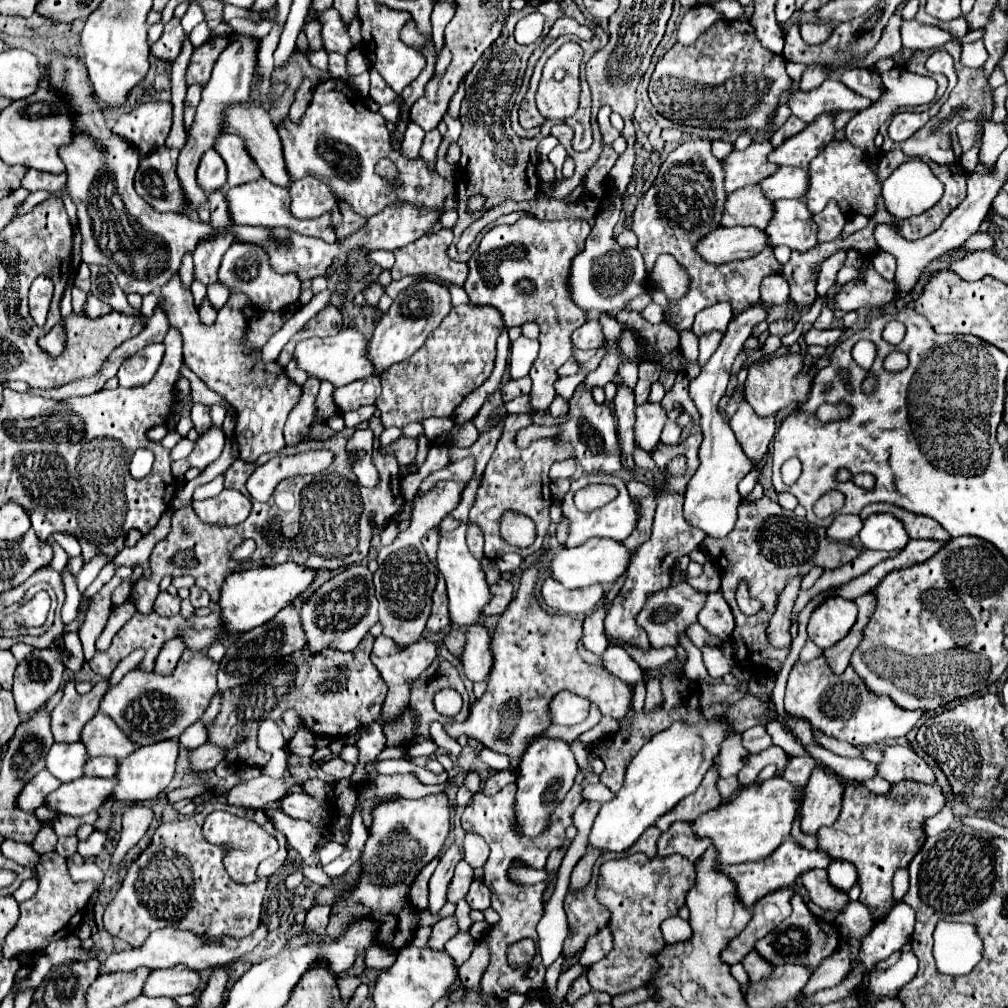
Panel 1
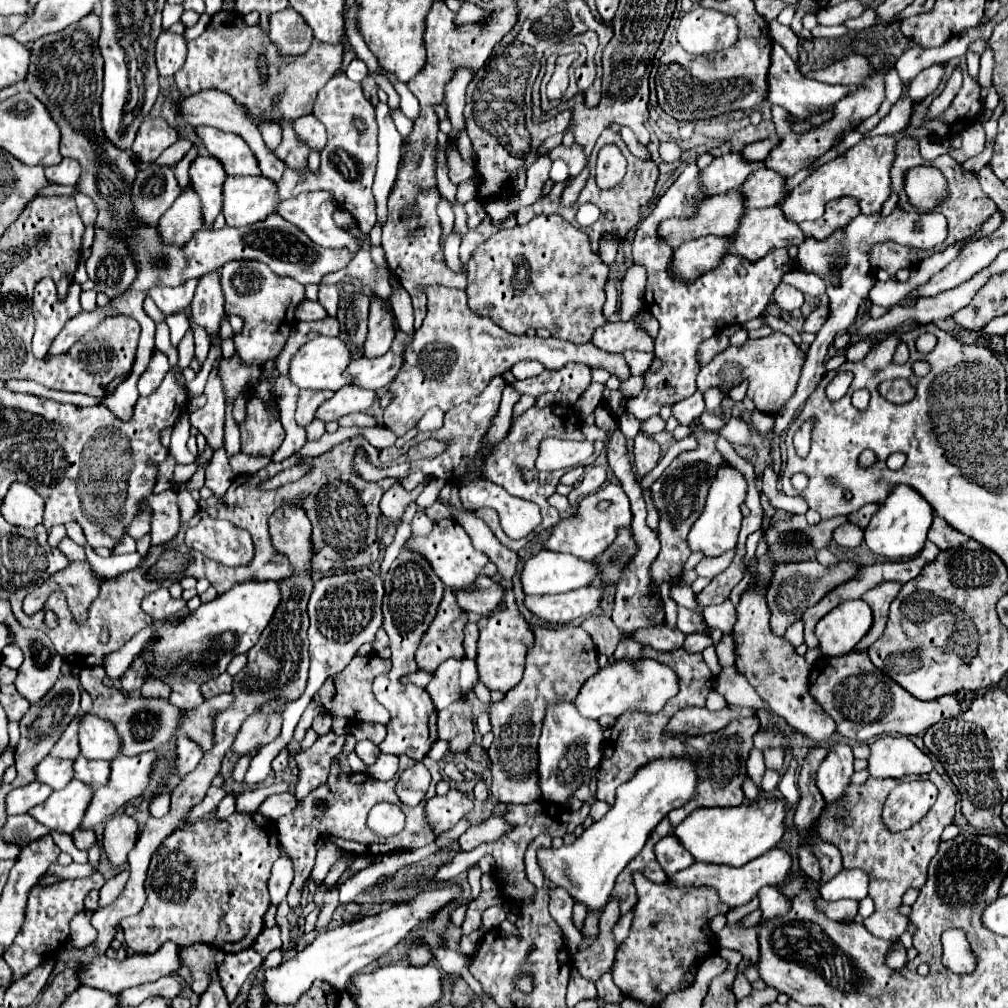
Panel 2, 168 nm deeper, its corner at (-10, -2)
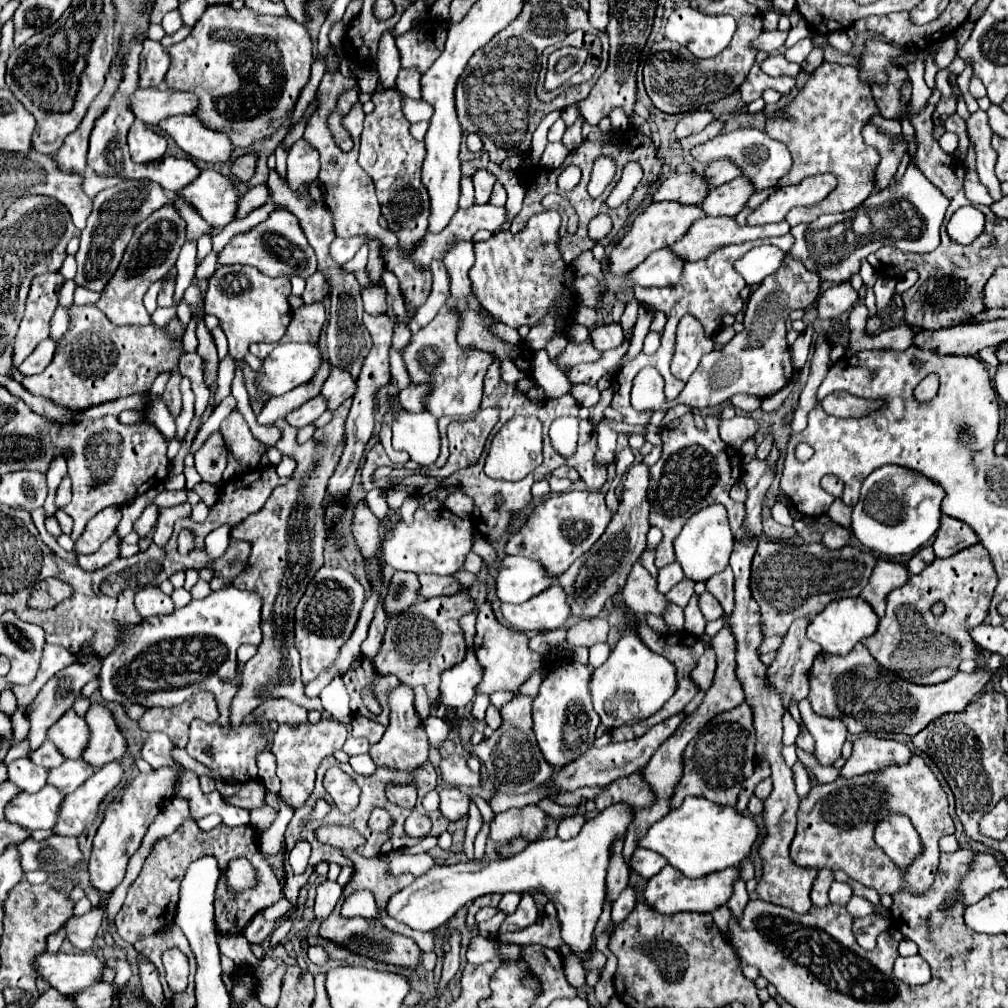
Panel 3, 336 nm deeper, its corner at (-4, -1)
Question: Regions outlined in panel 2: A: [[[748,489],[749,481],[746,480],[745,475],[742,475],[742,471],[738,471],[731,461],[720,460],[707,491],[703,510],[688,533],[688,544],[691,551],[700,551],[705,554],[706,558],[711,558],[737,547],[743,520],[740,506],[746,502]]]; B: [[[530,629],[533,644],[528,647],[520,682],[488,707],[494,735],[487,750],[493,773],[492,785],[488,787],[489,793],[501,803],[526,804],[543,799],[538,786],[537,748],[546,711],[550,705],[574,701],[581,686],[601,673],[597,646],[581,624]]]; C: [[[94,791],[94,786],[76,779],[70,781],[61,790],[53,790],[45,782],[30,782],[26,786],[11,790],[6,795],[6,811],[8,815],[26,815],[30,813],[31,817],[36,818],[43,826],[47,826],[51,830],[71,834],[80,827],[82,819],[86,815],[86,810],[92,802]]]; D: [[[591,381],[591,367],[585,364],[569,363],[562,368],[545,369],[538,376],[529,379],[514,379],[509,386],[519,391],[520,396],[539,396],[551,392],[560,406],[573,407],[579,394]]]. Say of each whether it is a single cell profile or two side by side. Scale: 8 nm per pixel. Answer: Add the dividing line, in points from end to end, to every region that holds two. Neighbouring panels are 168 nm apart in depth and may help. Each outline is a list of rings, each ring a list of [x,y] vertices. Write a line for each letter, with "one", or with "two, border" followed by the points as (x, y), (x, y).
A: one
B: one
C: two, border (53, 790), (44, 801), (35, 805), (28, 812)
D: one

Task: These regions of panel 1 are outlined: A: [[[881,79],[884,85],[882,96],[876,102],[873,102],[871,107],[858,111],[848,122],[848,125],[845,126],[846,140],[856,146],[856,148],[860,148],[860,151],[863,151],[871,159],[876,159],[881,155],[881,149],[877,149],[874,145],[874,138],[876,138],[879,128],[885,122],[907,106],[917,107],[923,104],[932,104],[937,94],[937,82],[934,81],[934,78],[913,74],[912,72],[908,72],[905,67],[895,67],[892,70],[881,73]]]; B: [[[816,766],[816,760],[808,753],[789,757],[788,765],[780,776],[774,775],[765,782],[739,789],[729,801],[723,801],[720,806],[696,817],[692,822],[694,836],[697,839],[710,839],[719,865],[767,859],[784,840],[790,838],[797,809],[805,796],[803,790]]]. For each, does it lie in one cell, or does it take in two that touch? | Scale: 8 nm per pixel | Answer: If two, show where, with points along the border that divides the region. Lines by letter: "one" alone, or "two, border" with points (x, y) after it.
A: one
B: two, border (780, 776), (791, 783), (802, 791)

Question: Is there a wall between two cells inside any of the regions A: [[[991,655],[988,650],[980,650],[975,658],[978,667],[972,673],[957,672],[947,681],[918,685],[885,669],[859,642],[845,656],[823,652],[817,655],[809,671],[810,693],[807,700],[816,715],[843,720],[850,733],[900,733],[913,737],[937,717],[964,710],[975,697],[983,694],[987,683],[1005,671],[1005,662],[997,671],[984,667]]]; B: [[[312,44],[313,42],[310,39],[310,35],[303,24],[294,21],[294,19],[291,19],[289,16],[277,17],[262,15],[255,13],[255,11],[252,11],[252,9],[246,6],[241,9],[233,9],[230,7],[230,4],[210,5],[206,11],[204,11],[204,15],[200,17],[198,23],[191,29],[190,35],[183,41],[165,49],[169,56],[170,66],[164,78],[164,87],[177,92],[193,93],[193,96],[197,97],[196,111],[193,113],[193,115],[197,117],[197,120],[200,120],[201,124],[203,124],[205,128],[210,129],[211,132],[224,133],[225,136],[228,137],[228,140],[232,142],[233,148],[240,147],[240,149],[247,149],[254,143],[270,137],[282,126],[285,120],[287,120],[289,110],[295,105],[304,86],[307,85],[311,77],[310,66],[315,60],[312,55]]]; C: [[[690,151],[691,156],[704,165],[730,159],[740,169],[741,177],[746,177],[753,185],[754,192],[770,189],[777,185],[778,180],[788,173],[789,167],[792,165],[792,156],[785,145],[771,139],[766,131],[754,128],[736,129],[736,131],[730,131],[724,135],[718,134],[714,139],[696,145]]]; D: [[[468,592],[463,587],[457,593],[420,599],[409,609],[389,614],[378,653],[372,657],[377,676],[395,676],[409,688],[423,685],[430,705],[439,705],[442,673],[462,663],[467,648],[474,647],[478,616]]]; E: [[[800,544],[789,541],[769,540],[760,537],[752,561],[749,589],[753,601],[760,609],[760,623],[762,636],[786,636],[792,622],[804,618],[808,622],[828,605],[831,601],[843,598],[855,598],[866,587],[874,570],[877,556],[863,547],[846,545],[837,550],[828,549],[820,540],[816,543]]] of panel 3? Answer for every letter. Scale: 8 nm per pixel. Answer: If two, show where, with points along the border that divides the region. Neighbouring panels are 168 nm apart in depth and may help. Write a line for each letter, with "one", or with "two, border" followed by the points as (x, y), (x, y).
A: one
B: one
C: one
D: two, border (475, 611), (467, 612), (458, 620), (467, 647)
E: one

